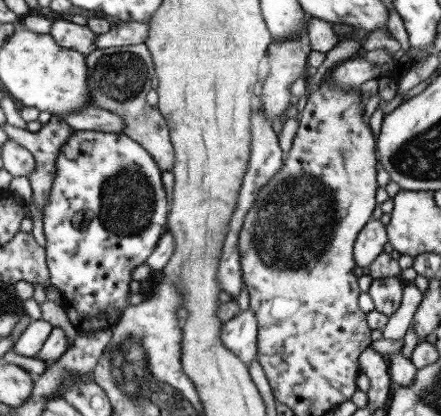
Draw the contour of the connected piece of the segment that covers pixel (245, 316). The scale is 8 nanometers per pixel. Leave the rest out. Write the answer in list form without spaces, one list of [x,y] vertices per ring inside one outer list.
[[[246,309],[224,323],[220,340],[244,364],[249,365],[257,360],[257,319],[252,309]]]

